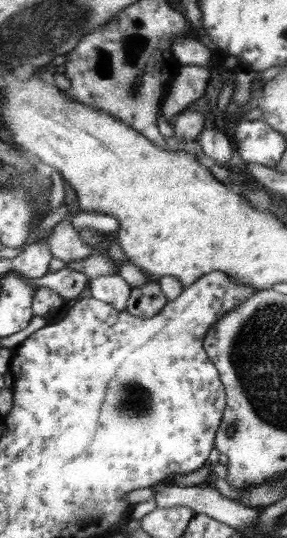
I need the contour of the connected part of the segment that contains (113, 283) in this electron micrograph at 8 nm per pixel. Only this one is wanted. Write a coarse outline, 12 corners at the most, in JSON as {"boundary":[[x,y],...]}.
{"boundary":[[121,276],[89,280],[91,296],[125,311],[131,286]]}

